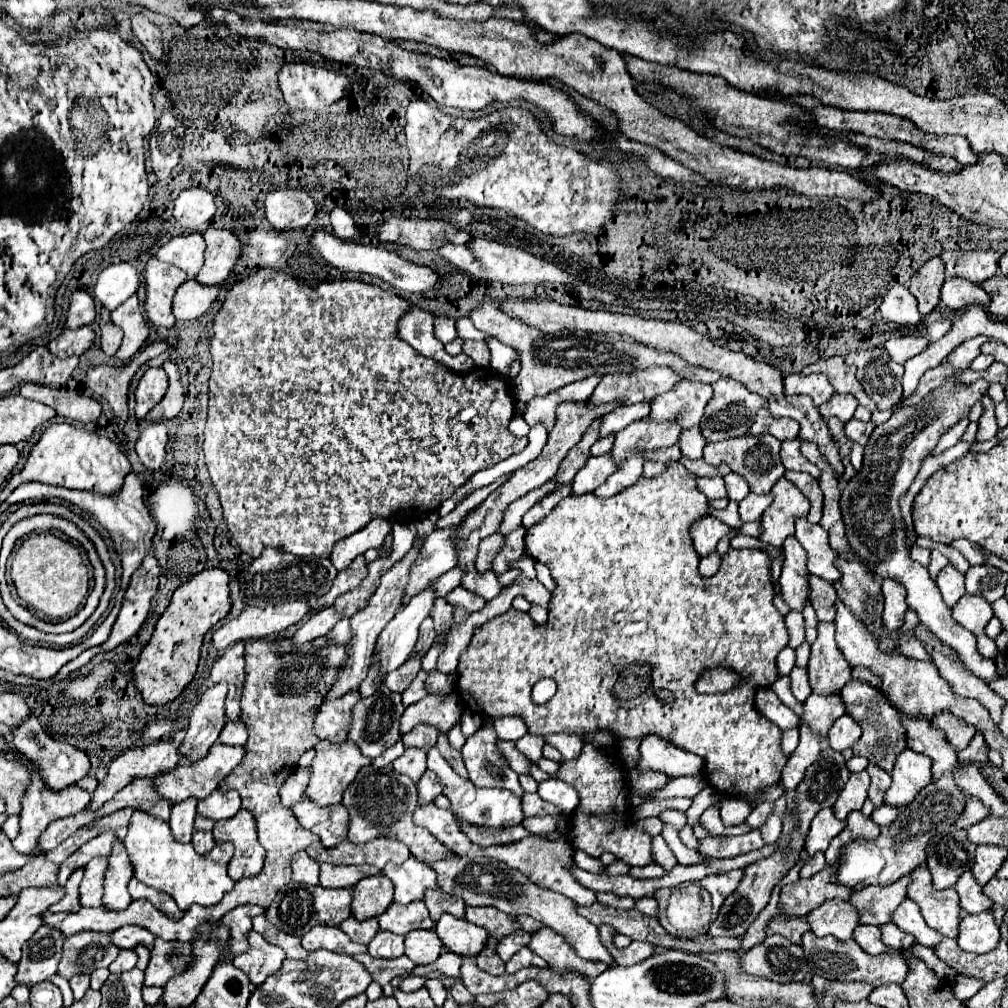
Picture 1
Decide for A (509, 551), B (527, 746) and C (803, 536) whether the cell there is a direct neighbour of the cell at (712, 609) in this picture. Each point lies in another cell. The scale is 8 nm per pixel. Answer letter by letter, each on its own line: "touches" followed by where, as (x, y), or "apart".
A: touches (524, 540)
B: touches (535, 733)
C: apart

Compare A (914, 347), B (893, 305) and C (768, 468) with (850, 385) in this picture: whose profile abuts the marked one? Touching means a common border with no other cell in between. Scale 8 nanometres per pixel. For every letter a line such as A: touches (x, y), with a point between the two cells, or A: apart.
A: apart
B: apart
C: apart

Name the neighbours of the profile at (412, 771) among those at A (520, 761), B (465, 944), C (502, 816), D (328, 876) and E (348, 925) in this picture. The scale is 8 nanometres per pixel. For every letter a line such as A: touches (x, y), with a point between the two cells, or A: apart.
A: apart
B: apart
C: touches (426, 760)
D: apart
E: apart

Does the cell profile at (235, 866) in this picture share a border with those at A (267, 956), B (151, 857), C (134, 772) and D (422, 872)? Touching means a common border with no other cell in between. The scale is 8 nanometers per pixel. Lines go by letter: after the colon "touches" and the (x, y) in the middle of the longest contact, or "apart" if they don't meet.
A: apart
B: touches (231, 858)
C: apart
D: apart

